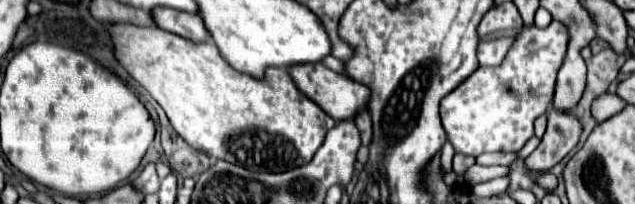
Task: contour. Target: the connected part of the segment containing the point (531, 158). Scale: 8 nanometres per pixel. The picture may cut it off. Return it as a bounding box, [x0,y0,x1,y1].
[524,111,582,173]

